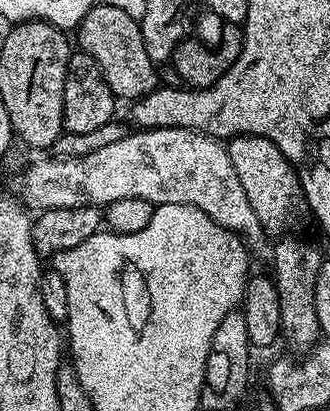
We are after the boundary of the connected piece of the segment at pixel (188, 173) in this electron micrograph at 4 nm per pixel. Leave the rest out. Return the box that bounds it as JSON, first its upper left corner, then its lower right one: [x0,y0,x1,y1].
[18,128,262,242]

